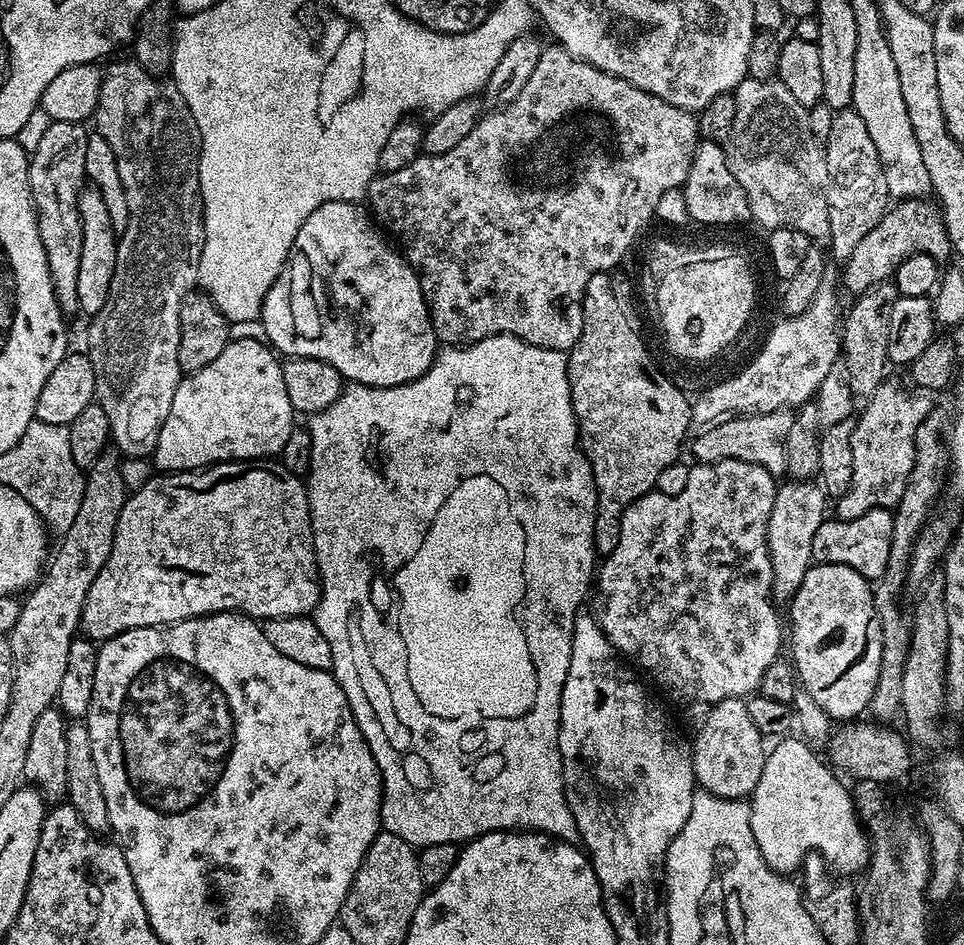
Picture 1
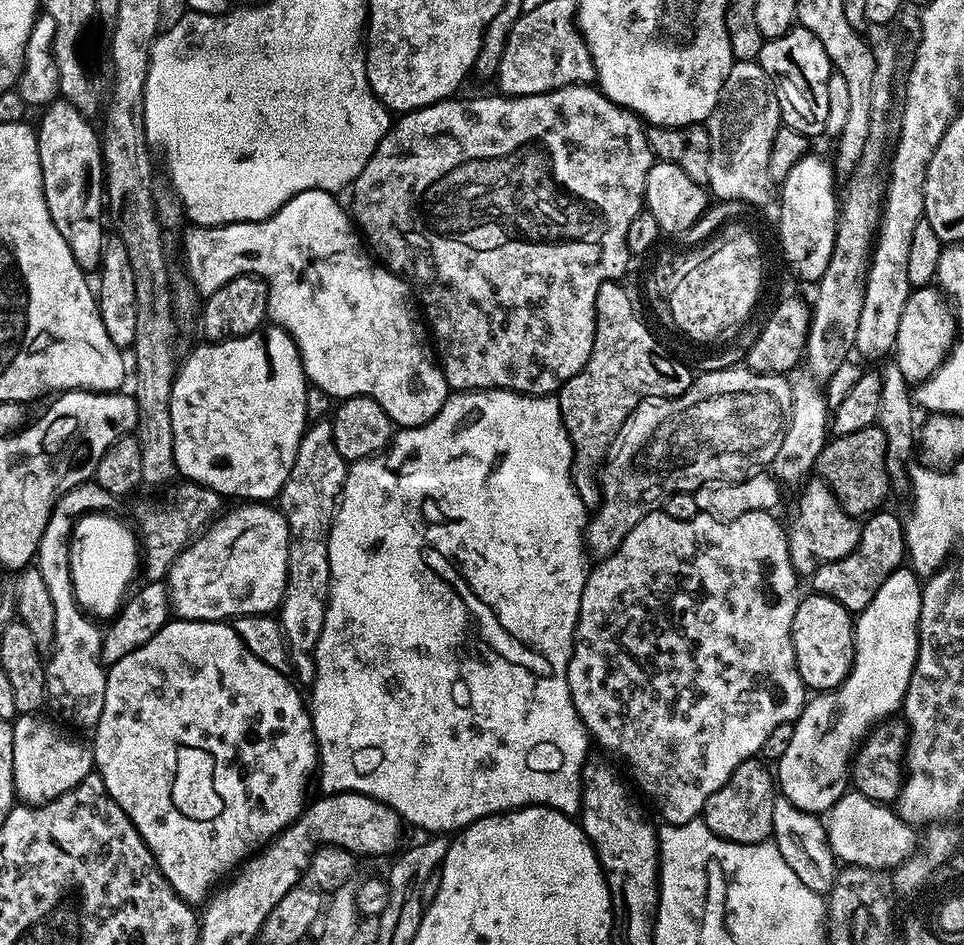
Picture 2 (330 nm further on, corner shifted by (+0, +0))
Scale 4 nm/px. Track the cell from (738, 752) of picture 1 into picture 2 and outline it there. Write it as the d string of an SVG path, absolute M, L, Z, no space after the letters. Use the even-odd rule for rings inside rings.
M753 758L742 762L734 774L706 802L702 819L714 834L739 844L762 844L771 837L774 826L774 802L778 795L778 784L774 772L763 759Z

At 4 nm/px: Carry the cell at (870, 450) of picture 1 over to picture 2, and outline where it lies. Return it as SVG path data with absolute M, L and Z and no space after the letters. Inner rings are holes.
M812 478L803 485L800 496L800 513L787 525L790 562L801 577L811 577L821 564L829 564L838 558L846 558L860 541L861 521L846 514L844 507L836 501L836 495L819 478Z

